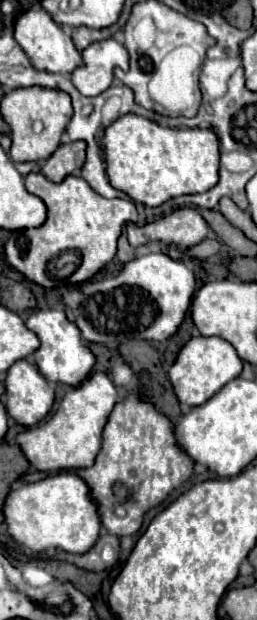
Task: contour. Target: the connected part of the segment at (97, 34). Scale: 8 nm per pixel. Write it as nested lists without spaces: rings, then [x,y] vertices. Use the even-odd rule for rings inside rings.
[[[80,26],[80,28],[74,28],[72,30],[72,40],[76,44],[78,50],[84,50],[88,48],[92,42],[100,42],[100,40],[106,40],[110,38],[110,28],[108,30],[92,30],[92,28],[86,28],[86,26]]]

